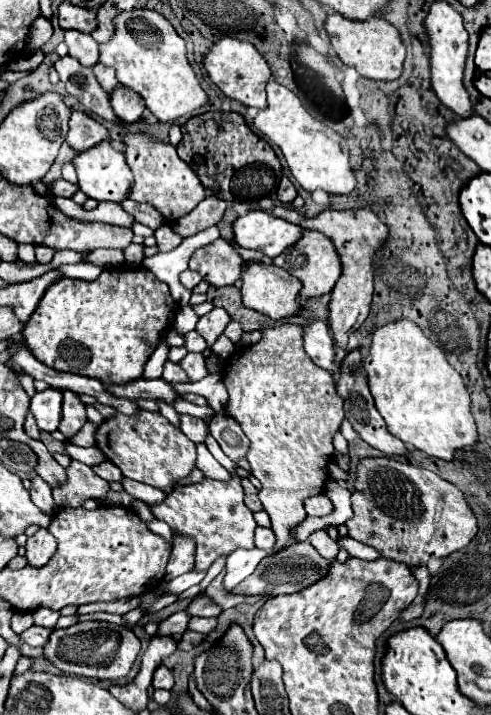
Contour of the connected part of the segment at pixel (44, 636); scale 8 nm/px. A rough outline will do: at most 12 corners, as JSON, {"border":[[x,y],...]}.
{"border":[[29,627],[23,641],[31,647],[43,647],[54,629]]}

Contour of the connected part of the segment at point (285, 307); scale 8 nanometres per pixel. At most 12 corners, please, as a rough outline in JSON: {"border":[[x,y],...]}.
{"border":[[243,263],[241,301],[291,317],[301,283],[281,267]]}

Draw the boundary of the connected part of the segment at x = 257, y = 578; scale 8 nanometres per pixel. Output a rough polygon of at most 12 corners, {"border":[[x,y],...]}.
{"border":[[307,541],[267,555],[239,595],[285,595],[327,575]]}

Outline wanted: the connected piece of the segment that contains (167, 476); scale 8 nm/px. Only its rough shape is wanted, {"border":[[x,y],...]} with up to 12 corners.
{"border":[[159,411],[117,413],[97,449],[125,477],[171,489],[195,443]]}

